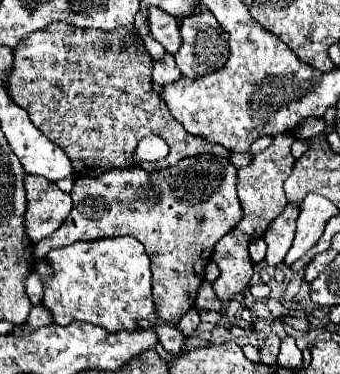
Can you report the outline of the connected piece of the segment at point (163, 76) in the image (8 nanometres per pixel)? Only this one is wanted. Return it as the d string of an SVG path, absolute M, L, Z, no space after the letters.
M164 55L162 59L154 61L154 67L152 67L152 81L160 87L168 85L168 83L174 83L178 81L182 75L180 75L180 69L176 67L174 63L174 57L172 55Z

